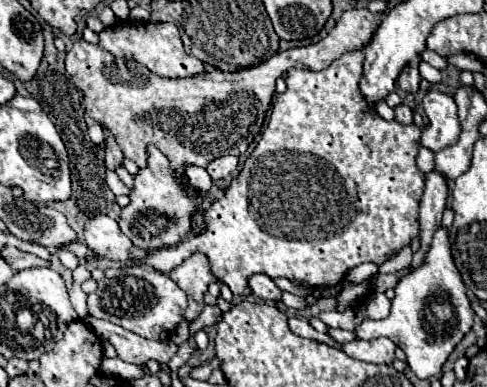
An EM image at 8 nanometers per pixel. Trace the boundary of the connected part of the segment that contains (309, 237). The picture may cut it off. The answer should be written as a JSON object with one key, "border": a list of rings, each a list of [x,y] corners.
{"border":[[[351,51],[335,59],[323,71],[289,69],[285,73],[287,91],[275,95],[261,141],[247,157],[239,177],[231,181],[225,197],[207,207],[207,211],[213,213],[205,213],[205,231],[175,247],[147,251],[143,259],[133,259],[133,263],[171,273],[193,253],[203,253],[217,281],[227,285],[233,295],[249,297],[249,277],[255,273],[325,287],[339,283],[355,265],[367,261],[381,265],[395,251],[411,243],[413,235],[419,233],[419,201],[425,187],[425,173],[421,173],[415,163],[421,129],[417,125],[383,121],[379,115],[365,115],[365,103],[361,103],[357,87],[363,59],[363,51]]]}

